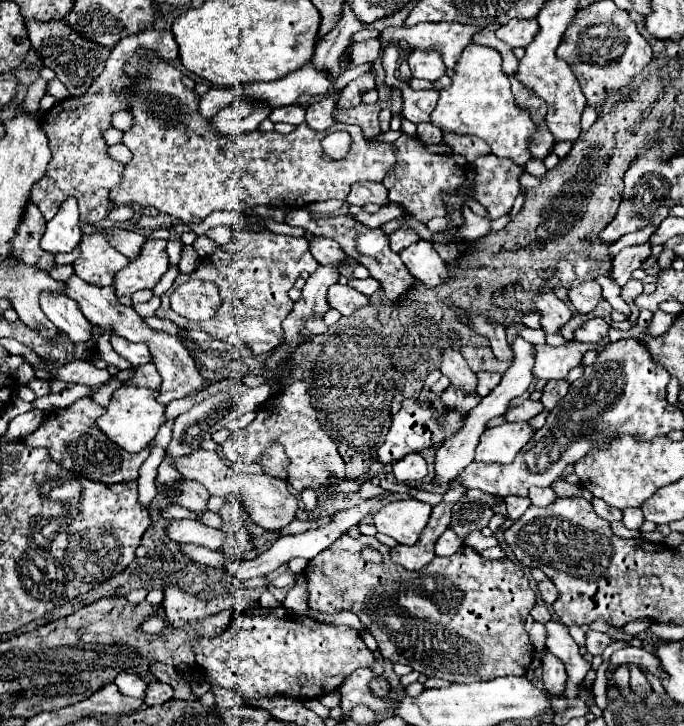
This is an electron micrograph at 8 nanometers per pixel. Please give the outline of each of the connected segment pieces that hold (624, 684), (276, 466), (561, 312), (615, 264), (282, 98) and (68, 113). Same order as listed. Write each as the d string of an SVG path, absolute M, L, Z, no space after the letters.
M626 664L620 665L617 670L612 674L612 677L615 678L615 681L618 682L619 688L624 693L628 695L631 689L629 686L630 672Z
M272 443L266 453L260 457L258 465L262 467L264 475L270 475L270 477L280 477L280 479L286 479L288 473L286 473L286 467L288 467L288 457L286 453L282 451L282 445L280 443Z
M542 287L542 291L536 291L534 295L536 301L536 309L540 313L540 325L546 333L558 333L562 325L566 325L572 317L570 309L566 307L564 301L560 301L554 291L550 291L548 287Z
M650 239L642 245L636 247L626 247L622 249L614 259L612 259L612 281L616 285L624 285L628 279L632 279L632 271L642 267L642 263L650 257L652 247L650 247Z
M310 61L306 67L300 67L298 71L292 71L274 83L254 83L252 87L242 89L242 95L256 101L266 101L270 107L282 107L296 103L302 95L326 95L328 87L328 71L316 69Z
M146 29L136 35L130 35L122 39L116 47L112 47L112 55L108 57L106 69L100 77L94 79L92 87L82 97L70 97L64 101L58 101L50 111L42 115L42 129L46 131L48 145L52 151L52 159L48 163L46 175L32 187L32 203L42 211L44 219L50 221L64 199L76 197L80 207L80 219L88 223L98 223L108 217L112 207L108 205L108 193L114 185L120 183L124 165L110 159L106 153L106 141L102 139L102 133L112 127L110 117L116 111L124 111L128 107L128 99L124 99L122 91L130 87L134 81L124 75L126 61L134 55L138 47L152 49L160 59L176 63L178 59L178 45L174 41L174 35L170 31L154 31Z

